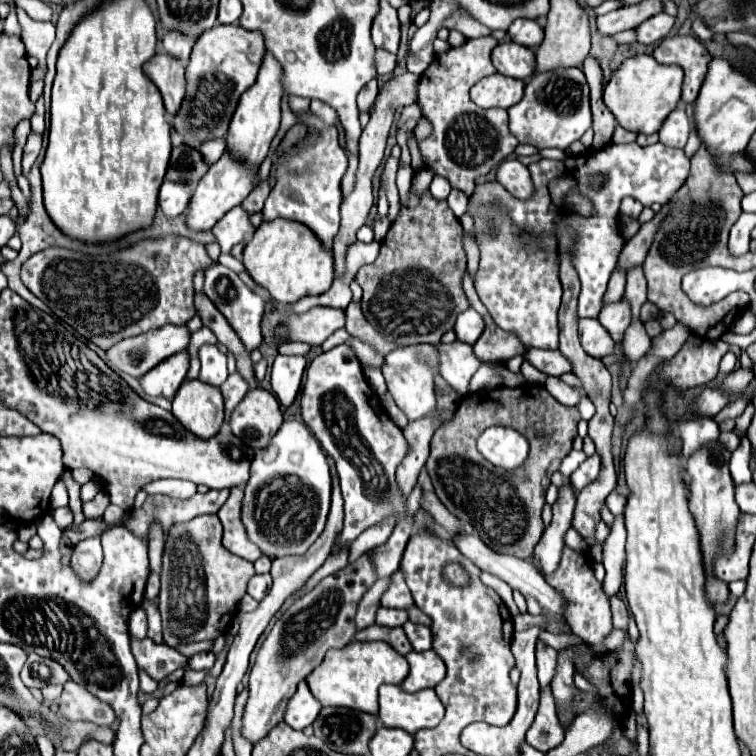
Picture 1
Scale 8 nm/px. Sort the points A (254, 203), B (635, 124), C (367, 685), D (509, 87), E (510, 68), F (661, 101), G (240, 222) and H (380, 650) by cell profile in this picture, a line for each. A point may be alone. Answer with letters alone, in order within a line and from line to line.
A
B F
C H
D
E
G

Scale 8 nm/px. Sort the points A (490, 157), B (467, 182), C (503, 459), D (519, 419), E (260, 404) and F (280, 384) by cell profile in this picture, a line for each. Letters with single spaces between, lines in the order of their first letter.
A B
C
D
E
F

